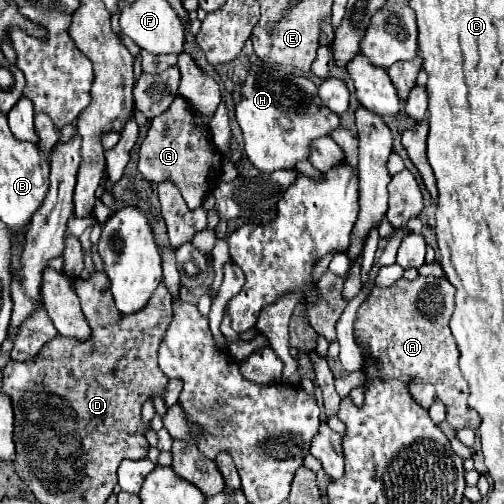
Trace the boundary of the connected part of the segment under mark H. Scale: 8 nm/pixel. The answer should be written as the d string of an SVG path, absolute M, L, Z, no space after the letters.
M255 62L249 68L247 78L241 84L241 98L235 102L235 120L241 126L243 140L245 140L245 154L249 162L261 172L273 170L293 170L295 162L307 160L309 146L315 138L329 136L331 130L339 126L339 116L333 114L329 108L321 106L317 98L317 84L301 74L285 72L283 66L275 66L269 62Z

